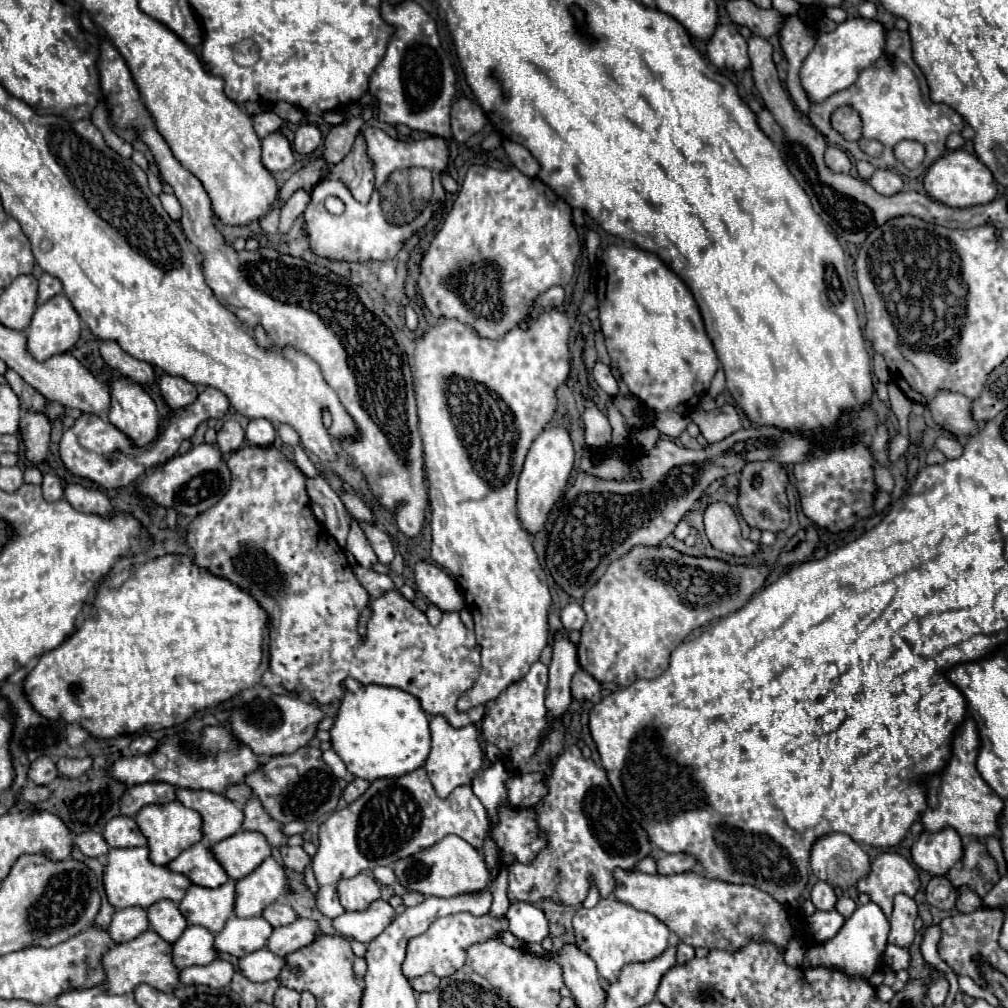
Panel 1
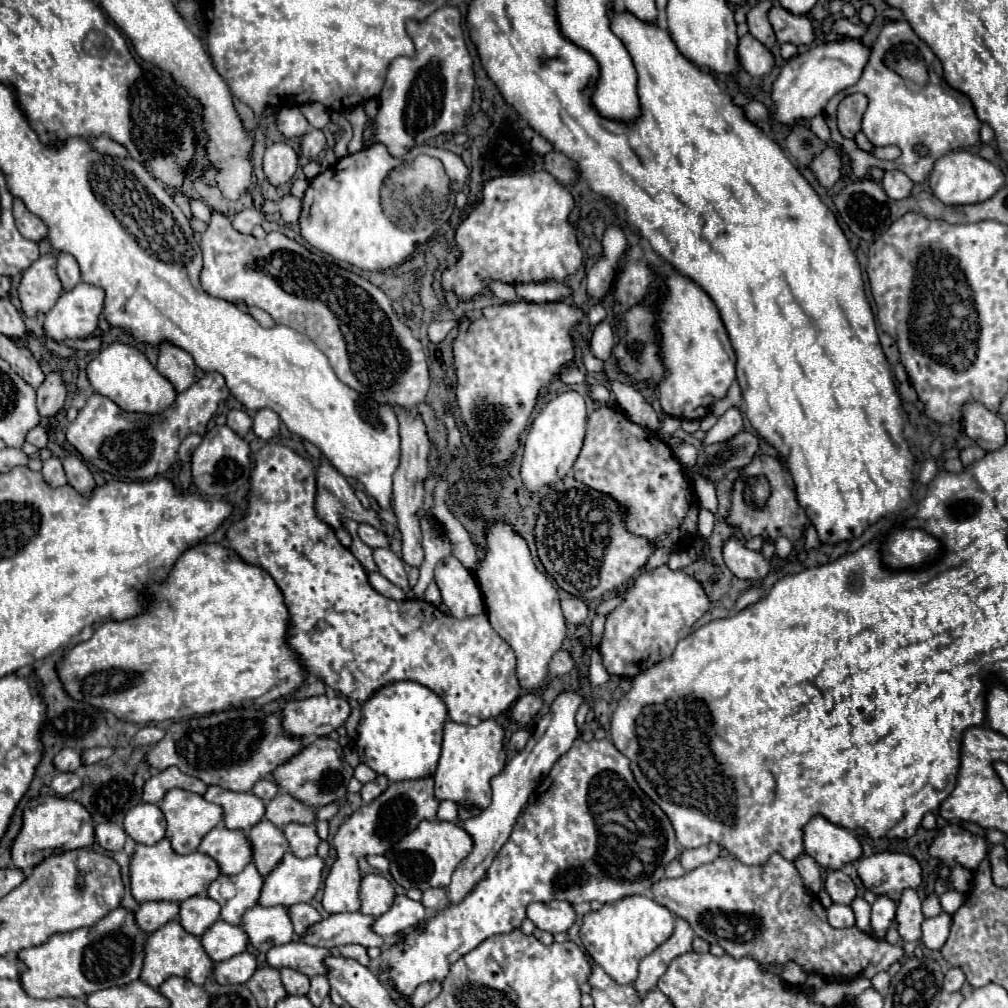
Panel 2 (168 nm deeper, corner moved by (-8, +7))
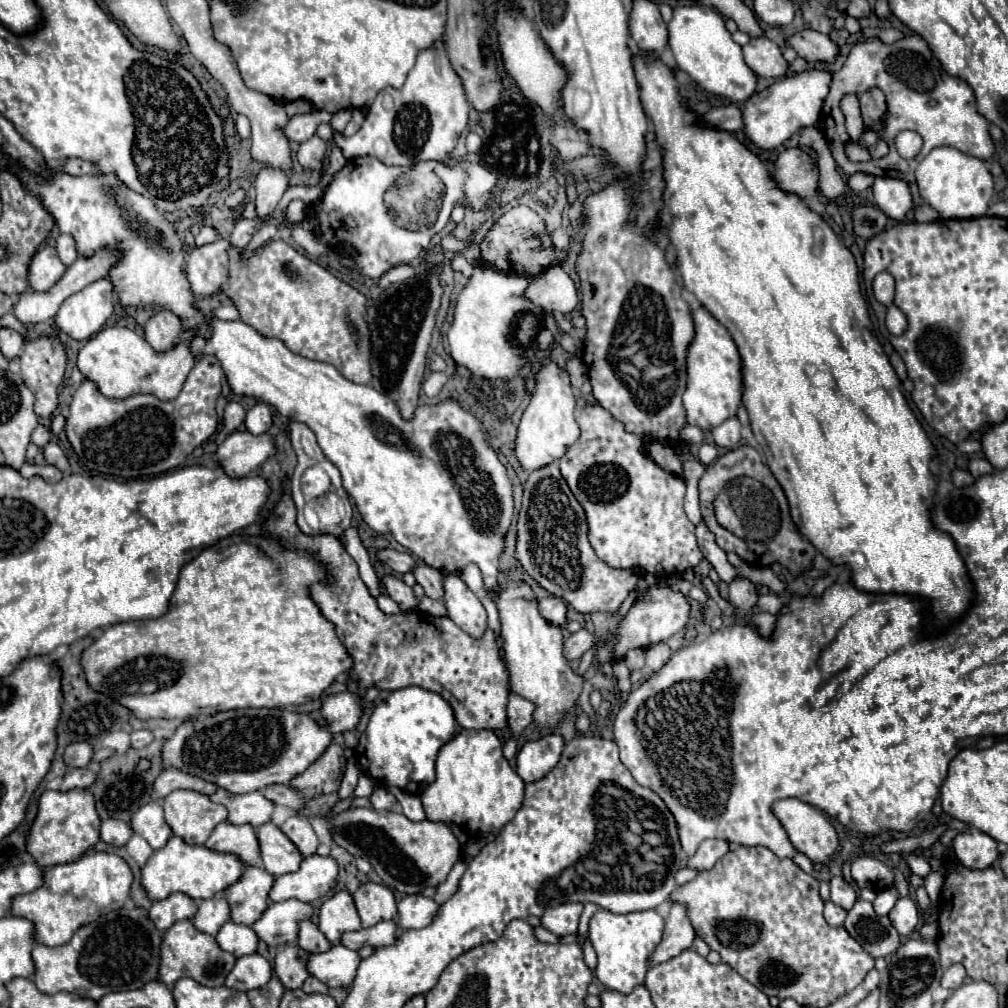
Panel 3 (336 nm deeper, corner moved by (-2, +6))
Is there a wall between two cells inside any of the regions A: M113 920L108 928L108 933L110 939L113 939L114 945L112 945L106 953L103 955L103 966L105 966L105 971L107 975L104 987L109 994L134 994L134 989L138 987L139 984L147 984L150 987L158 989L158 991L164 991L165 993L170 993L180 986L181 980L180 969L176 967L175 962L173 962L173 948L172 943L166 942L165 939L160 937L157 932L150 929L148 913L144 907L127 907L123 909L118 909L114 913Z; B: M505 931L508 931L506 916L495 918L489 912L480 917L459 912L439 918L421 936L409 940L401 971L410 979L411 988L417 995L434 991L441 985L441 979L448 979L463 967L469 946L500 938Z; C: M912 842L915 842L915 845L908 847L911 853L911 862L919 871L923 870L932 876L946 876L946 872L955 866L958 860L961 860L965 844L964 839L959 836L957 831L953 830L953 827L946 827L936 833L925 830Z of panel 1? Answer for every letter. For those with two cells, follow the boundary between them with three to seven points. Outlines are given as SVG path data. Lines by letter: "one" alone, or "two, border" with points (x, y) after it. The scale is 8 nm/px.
A: two, border (149, 928), (129, 940), (114, 944)
B: two, border (440, 979), (435, 974), (428, 973), (416, 976), (410, 980)
C: one

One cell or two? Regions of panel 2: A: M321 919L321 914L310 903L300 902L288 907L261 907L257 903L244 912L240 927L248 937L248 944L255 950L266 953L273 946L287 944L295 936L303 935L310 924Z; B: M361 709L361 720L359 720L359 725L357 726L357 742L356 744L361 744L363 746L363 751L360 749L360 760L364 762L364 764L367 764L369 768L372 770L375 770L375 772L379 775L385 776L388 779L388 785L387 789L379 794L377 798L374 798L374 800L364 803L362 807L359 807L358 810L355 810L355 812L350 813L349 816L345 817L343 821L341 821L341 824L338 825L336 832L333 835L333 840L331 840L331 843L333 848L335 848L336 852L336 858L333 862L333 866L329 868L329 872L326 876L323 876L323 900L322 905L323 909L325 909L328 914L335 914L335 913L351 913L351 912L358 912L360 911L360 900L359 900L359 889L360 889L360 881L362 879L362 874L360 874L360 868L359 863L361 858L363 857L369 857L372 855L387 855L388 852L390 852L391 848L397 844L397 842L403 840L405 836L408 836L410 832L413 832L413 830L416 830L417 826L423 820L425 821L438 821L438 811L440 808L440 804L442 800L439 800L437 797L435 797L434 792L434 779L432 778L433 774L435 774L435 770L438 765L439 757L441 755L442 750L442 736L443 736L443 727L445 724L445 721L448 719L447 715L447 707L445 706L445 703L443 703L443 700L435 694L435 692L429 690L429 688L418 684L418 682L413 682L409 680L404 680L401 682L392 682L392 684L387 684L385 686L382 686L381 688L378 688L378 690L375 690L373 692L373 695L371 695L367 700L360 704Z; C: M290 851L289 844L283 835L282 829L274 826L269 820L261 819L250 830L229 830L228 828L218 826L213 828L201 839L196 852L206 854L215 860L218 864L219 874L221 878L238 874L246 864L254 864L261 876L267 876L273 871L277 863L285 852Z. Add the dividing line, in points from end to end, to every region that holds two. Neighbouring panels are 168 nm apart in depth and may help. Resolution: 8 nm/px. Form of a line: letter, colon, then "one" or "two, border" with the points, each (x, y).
A: two, border (288, 907), (288, 917), (295, 935)
B: two, border (431, 776), (424, 775), (414, 779), (388, 781)
C: two, border (246, 831), (245, 834), (250, 844), (251, 862)

